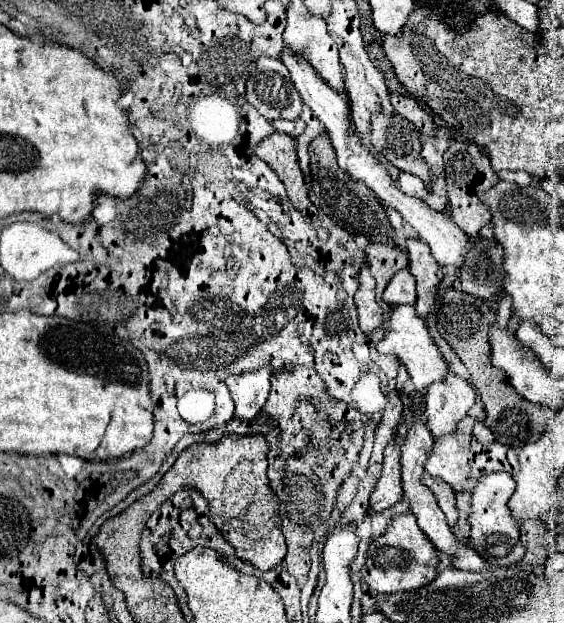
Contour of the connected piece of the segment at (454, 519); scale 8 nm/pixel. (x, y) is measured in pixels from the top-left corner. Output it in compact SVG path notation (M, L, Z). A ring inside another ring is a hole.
M424 473L422 481L432 489L432 493L436 495L438 507L442 509L442 513L446 515L446 523L448 527L456 527L458 523L458 507L456 507L456 493L452 491L452 487L448 487L446 483L440 483L440 479L432 479L428 473Z

